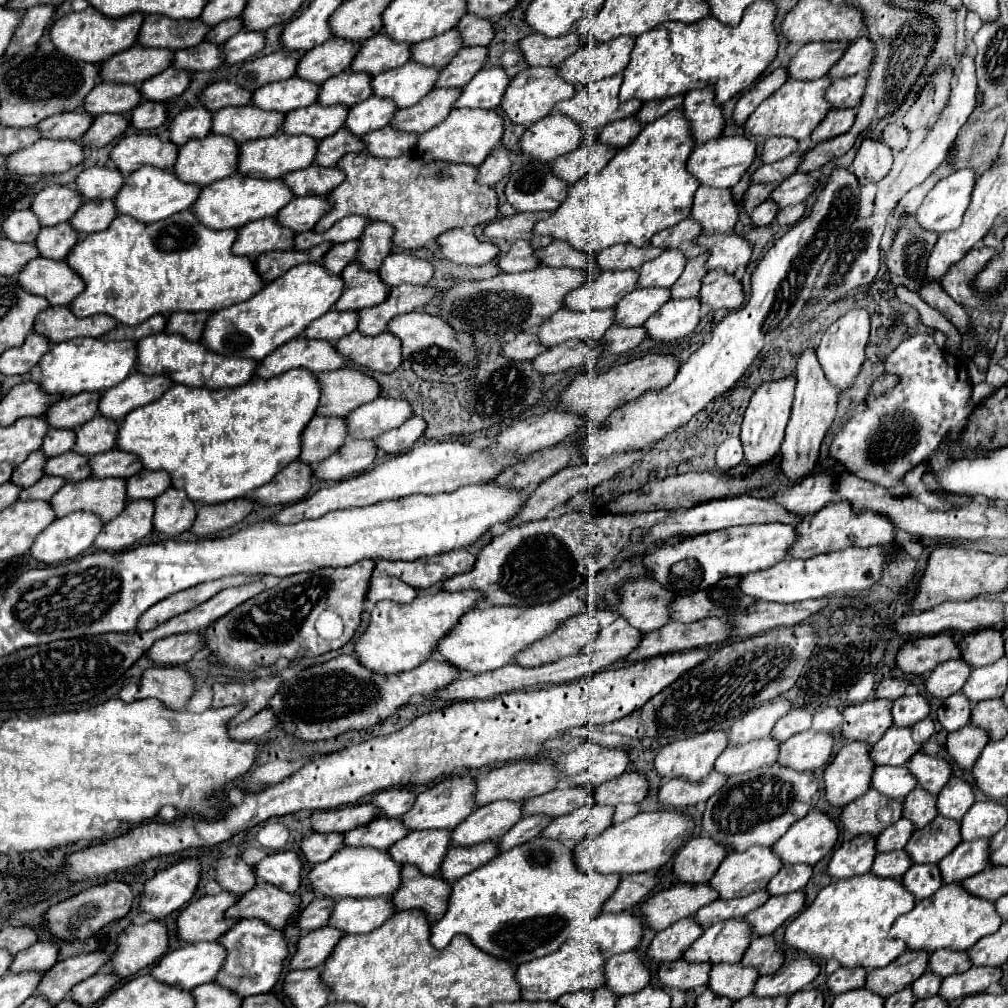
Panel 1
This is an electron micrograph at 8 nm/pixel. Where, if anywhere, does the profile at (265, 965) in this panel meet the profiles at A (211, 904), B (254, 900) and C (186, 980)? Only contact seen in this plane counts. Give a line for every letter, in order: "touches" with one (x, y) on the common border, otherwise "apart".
A: touches (226, 931)
B: touches (260, 920)
C: touches (224, 959)

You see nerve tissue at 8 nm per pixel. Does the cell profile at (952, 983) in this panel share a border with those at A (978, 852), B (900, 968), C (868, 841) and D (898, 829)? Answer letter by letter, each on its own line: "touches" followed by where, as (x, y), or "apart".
A: apart
B: apart
C: apart
D: apart

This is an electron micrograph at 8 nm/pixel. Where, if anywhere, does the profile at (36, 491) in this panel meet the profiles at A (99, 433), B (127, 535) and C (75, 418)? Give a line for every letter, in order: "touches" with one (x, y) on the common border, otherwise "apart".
A: apart
B: apart
C: apart

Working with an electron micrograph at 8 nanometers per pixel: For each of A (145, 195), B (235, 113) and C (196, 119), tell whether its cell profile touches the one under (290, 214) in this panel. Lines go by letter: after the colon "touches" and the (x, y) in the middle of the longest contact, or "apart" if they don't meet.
A: apart
B: apart
C: apart

